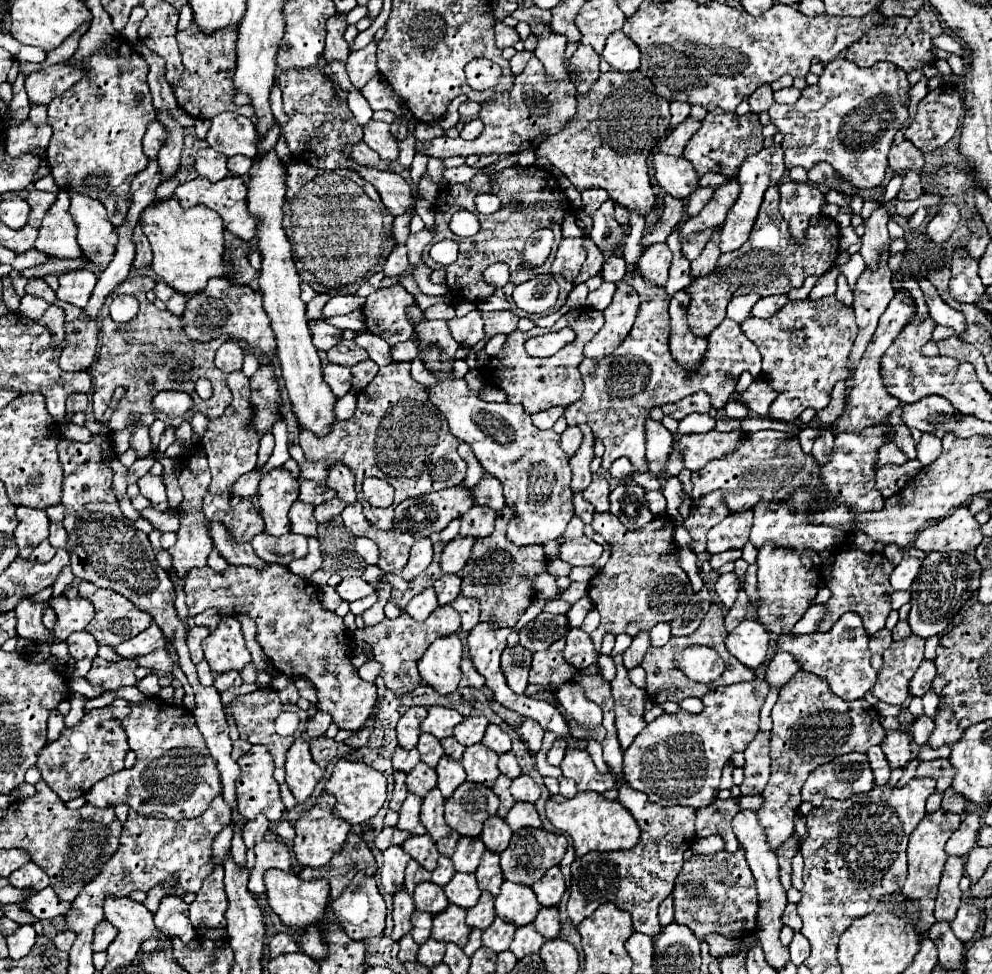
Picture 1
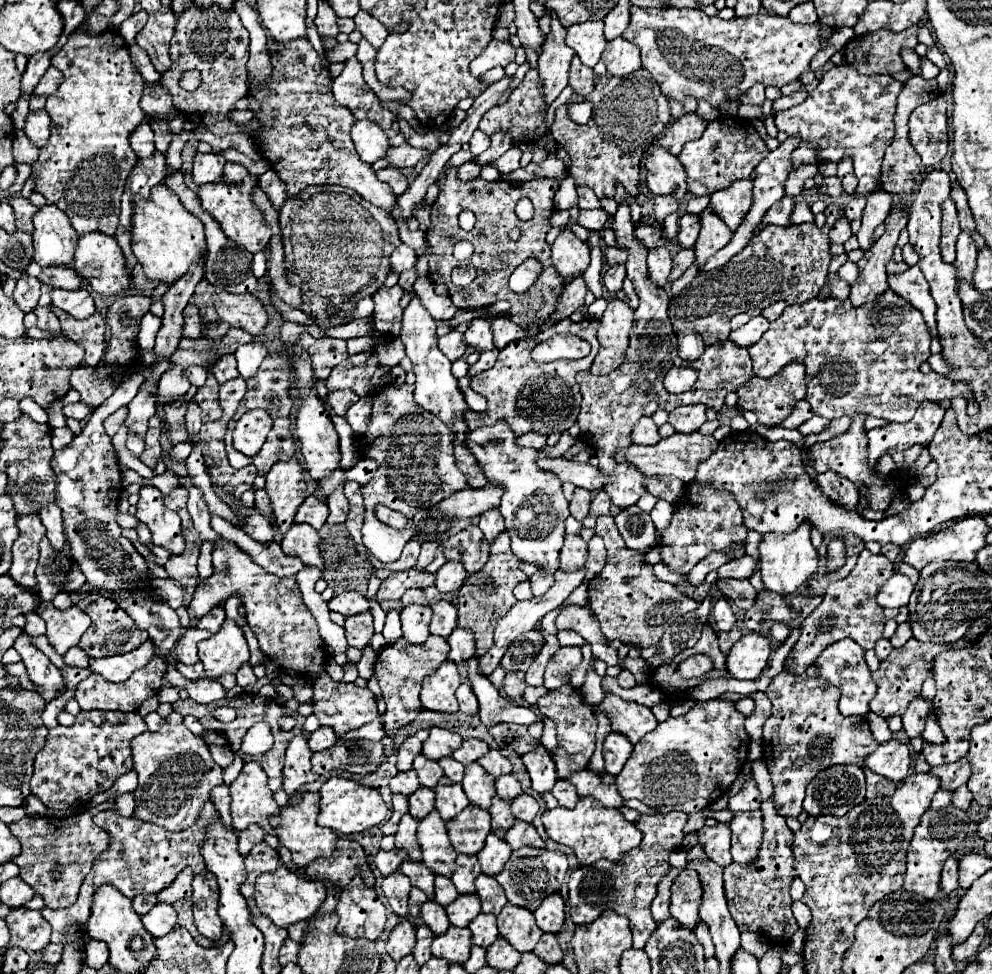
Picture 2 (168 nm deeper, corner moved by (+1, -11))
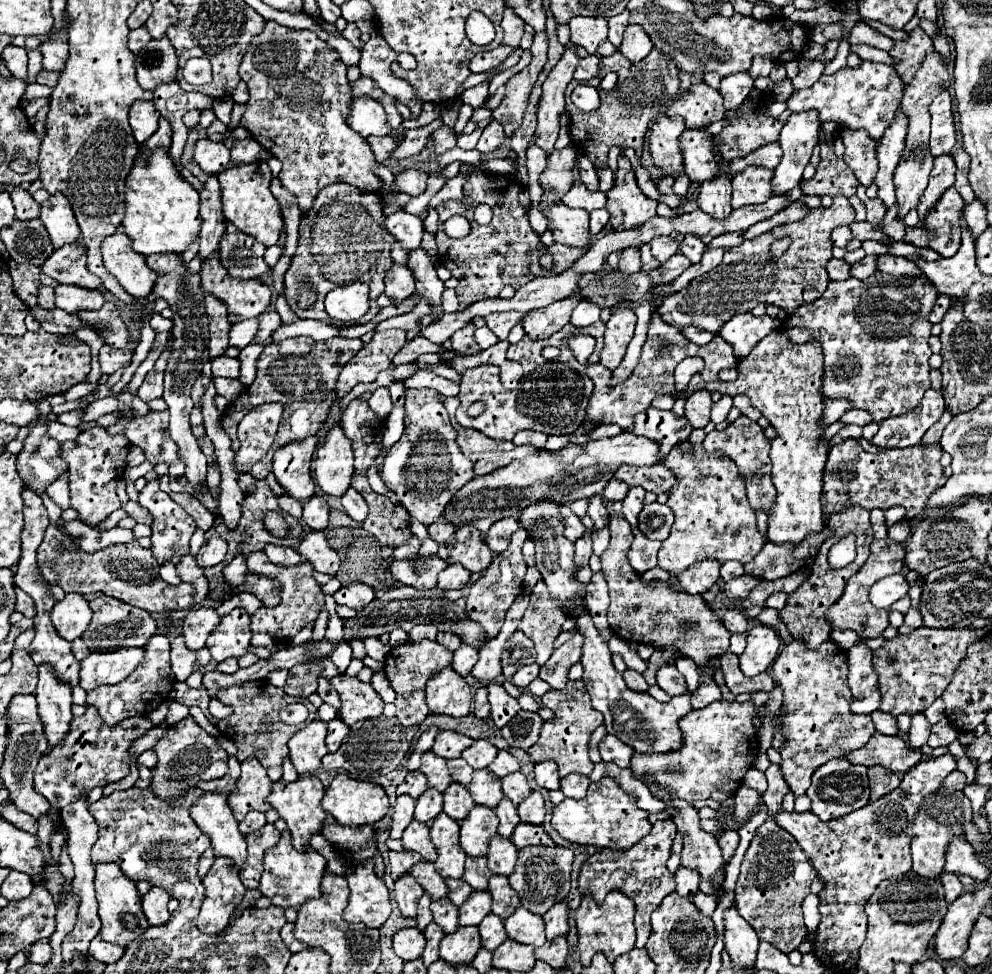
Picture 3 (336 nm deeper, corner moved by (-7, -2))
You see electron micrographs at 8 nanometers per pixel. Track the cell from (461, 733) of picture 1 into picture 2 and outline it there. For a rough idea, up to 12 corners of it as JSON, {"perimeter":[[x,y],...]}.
{"perimeter":[[464,740],[452,758],[470,764],[490,748],[482,740]]}

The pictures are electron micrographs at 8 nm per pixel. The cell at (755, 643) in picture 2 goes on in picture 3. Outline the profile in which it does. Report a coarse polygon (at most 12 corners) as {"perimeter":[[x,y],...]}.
{"perimeter":[[768,625],[748,631],[740,655],[746,677],[766,671],[776,659],[780,637]]}

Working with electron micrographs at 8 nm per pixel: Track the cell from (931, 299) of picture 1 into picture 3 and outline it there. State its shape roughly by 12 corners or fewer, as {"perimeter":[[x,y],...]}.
{"perimeter":[[880,255],[878,269],[890,275],[922,277],[922,269],[894,255]]}

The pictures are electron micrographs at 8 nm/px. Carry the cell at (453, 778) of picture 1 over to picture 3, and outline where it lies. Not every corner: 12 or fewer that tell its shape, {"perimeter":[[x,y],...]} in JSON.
{"perimeter":[[466,785],[444,791],[444,813],[460,821],[474,807]]}

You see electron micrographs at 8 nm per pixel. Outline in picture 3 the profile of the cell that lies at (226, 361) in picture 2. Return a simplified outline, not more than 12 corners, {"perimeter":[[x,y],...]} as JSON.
{"perimeter":[[220,355],[212,361],[214,377],[240,375],[240,359]]}

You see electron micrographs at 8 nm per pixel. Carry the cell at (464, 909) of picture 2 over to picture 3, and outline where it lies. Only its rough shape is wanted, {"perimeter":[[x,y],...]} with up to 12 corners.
{"perimeter":[[472,891],[460,905],[460,925],[480,925],[490,913],[488,891]]}

